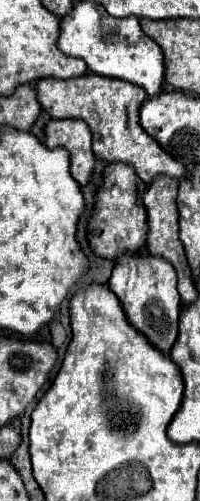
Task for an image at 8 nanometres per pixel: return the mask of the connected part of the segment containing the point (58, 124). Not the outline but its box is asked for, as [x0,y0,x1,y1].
[44,118,94,184]

